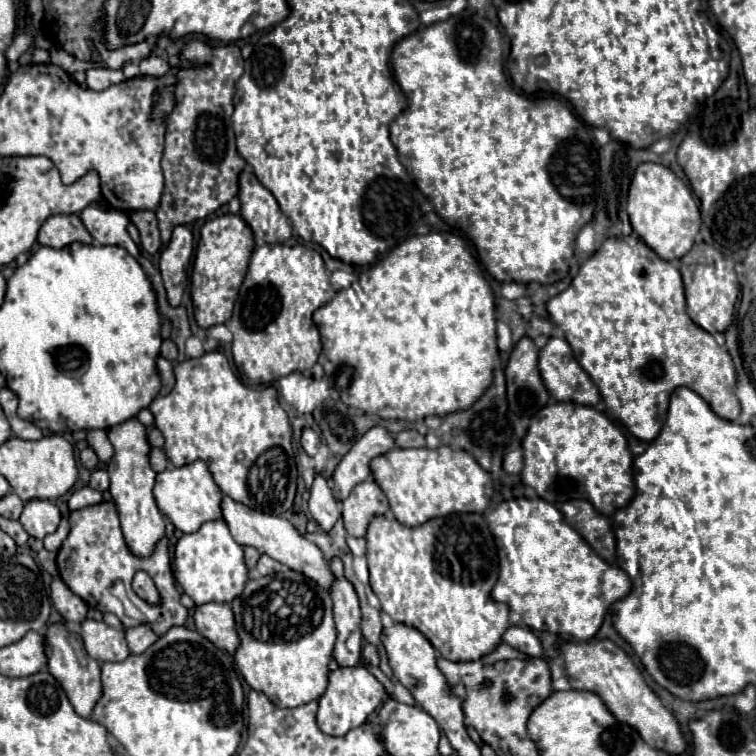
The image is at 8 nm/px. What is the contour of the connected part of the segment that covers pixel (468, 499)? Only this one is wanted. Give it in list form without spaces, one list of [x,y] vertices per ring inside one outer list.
[[[441,445],[439,449],[391,449],[371,461],[371,473],[377,485],[383,489],[383,493],[389,499],[391,511],[395,519],[405,527],[417,527],[433,517],[443,517],[451,513],[483,513],[483,509],[489,505],[493,495],[493,479],[489,471],[485,471],[469,453],[463,449],[451,449],[447,445]]]

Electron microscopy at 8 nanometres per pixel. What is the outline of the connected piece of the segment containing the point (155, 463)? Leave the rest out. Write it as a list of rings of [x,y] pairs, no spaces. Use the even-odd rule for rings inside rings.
[[[151,449],[151,467],[161,473],[169,467],[169,461],[167,461],[167,455],[163,449]]]

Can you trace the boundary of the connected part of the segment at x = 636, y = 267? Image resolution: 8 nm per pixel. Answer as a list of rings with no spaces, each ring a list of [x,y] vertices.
[[[609,237],[581,265],[571,285],[547,301],[547,311],[557,327],[565,333],[575,359],[597,385],[607,415],[621,421],[641,441],[653,441],[663,427],[669,395],[677,387],[689,387],[701,395],[709,407],[727,421],[737,421],[741,413],[735,395],[736,372],[725,345],[719,345],[713,334],[697,327],[687,311],[683,279],[677,267],[661,259],[641,237]]]

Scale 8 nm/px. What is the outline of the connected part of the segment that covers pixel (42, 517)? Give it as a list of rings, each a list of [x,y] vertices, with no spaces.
[[[29,501],[19,521],[31,537],[43,539],[45,535],[57,529],[61,515],[59,515],[57,505],[53,505],[51,501]]]

